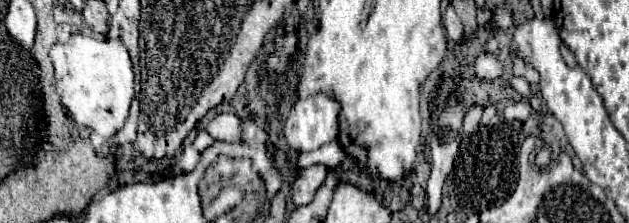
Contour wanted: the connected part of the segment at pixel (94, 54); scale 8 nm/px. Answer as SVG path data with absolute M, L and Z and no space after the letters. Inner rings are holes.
M76 33L70 43L56 43L50 57L56 71L56 89L72 119L96 129L102 137L112 137L118 129L122 129L134 97L134 67L122 41L118 37L96 39Z

